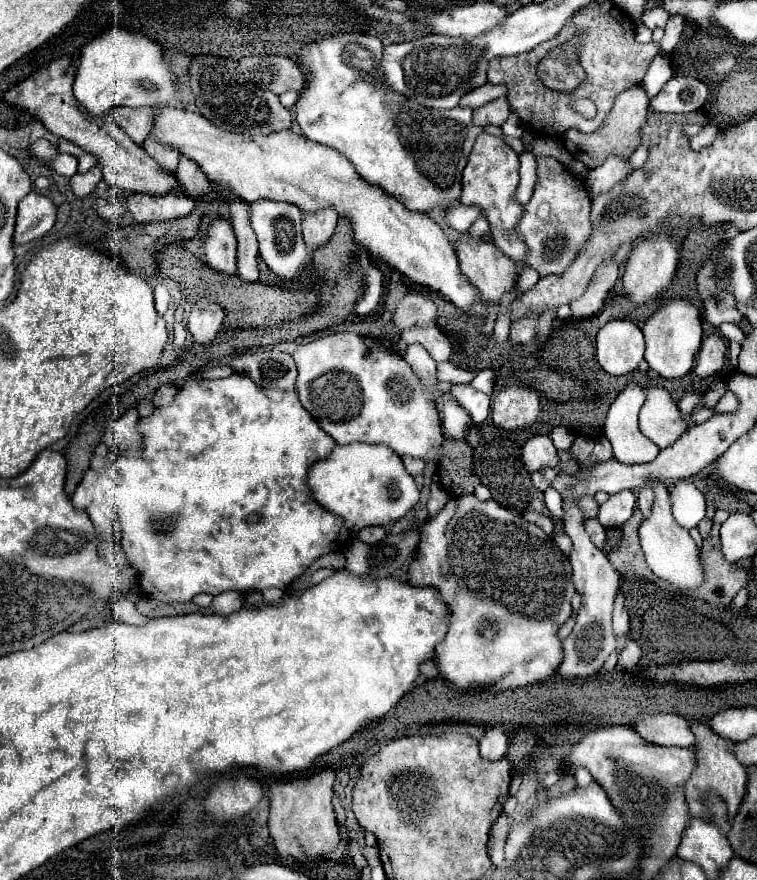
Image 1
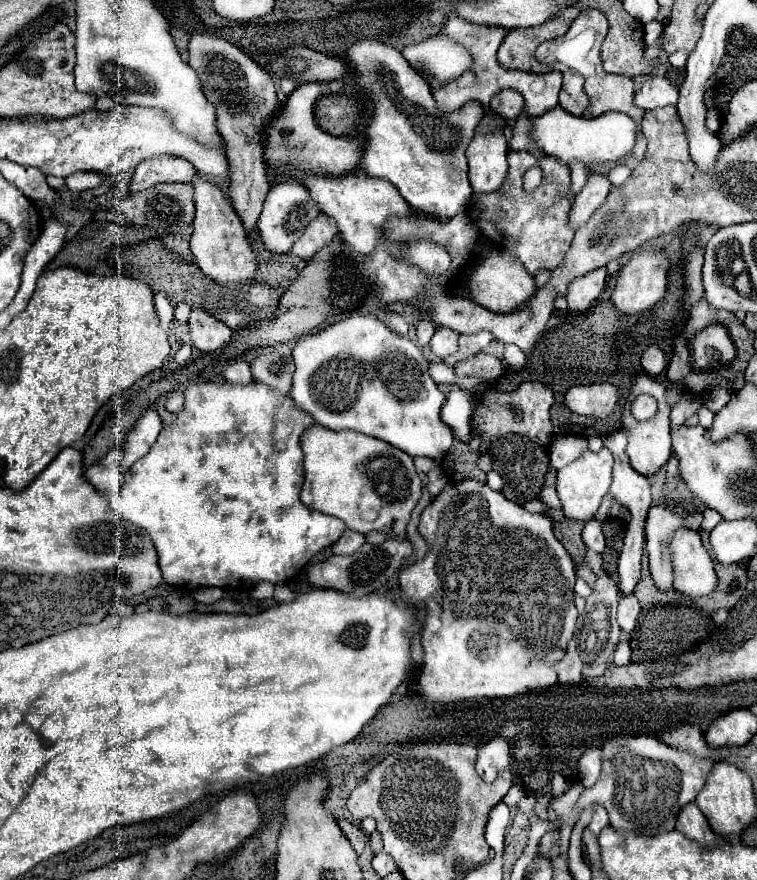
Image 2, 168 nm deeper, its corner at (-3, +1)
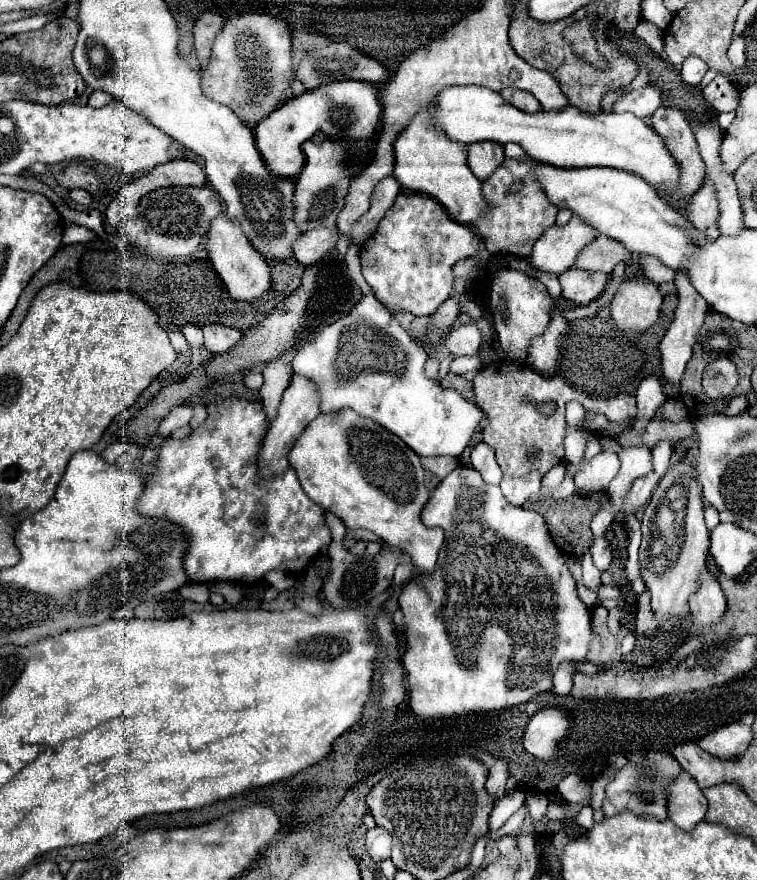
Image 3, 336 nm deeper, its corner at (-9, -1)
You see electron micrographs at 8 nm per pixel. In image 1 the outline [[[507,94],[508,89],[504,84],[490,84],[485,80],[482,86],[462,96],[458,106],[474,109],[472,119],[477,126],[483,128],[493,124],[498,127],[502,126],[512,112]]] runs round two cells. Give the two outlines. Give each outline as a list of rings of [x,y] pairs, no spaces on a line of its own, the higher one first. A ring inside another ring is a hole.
[[[484,81],[482,86],[469,90],[467,94],[461,97],[461,101],[458,106],[464,106],[468,108],[479,108],[487,102],[491,102],[496,98],[506,97],[508,89],[504,84],[490,84],[489,81]]]
[[[500,97],[475,108],[472,119],[477,126],[482,128],[488,124],[498,127],[508,119],[510,112],[512,112],[512,108],[510,108],[507,97]]]

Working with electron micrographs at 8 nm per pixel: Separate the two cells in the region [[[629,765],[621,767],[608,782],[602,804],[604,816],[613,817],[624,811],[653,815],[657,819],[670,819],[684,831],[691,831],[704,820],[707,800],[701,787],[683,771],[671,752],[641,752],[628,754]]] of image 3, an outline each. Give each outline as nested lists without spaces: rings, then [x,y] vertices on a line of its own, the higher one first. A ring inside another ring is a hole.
[[[641,752],[628,754],[629,765],[621,767],[616,774],[612,775],[608,782],[602,804],[604,816],[613,817],[624,811],[632,813],[653,815],[657,819],[667,818],[665,790],[671,784],[673,777],[683,772],[683,767],[674,759],[671,752]]]
[[[687,771],[673,777],[665,790],[667,819],[684,831],[691,831],[704,820],[707,800],[701,787]]]

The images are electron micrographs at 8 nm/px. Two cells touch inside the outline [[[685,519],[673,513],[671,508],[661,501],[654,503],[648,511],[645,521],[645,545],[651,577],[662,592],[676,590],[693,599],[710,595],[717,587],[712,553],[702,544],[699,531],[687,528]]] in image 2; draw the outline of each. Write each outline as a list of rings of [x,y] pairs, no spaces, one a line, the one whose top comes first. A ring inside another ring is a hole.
[[[664,500],[650,507],[645,521],[645,548],[650,574],[658,589],[665,593],[673,590],[671,555],[666,544],[679,527],[685,526],[685,522],[683,517],[673,513]]]
[[[679,527],[666,546],[671,555],[673,590],[693,599],[710,595],[718,578],[712,553],[704,548],[699,531]]]

